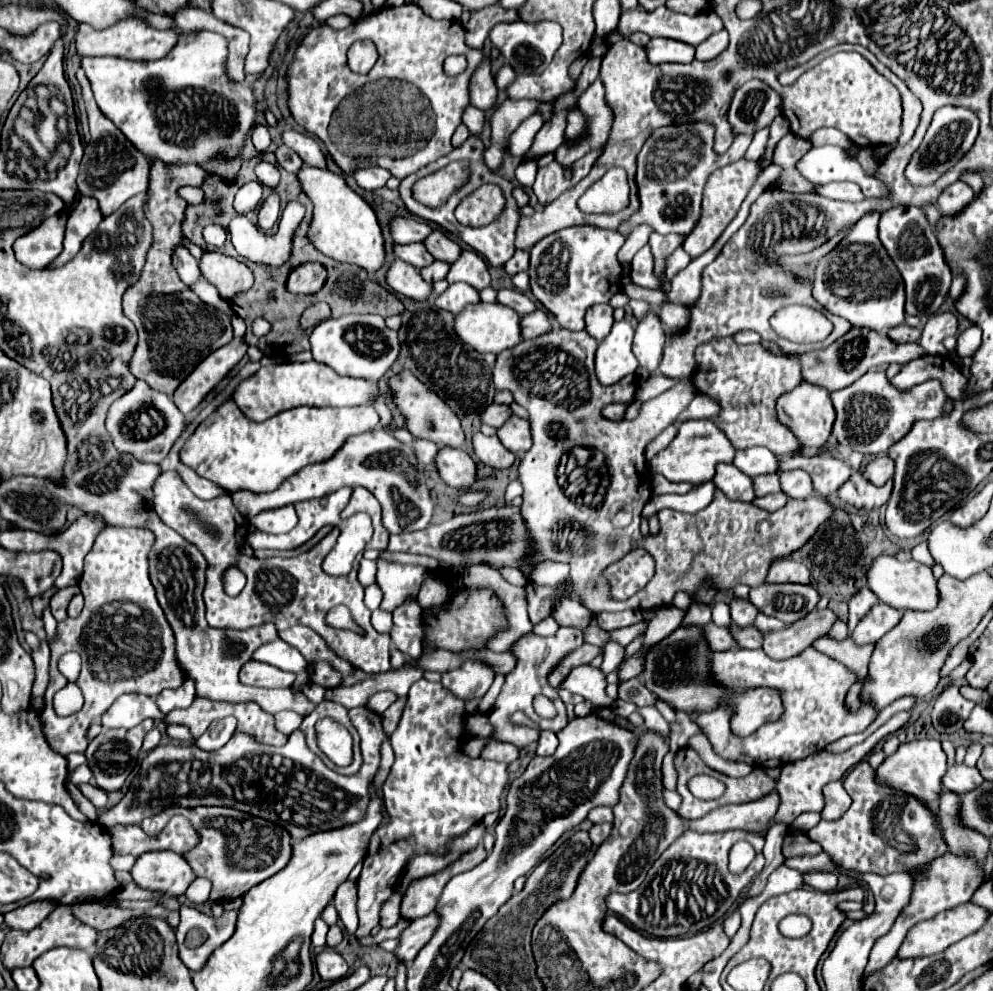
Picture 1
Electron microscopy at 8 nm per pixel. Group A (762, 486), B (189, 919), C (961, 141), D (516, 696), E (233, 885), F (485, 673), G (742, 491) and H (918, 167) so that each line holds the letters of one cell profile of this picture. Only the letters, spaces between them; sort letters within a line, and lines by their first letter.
A
B
C H
D
E
F
G

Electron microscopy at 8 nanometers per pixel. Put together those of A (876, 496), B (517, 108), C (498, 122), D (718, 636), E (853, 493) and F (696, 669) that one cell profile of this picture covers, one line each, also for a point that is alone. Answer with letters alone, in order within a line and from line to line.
A E
B C
D
F

